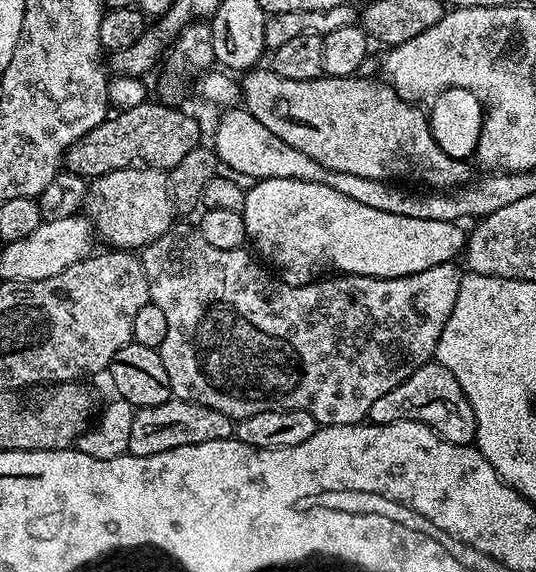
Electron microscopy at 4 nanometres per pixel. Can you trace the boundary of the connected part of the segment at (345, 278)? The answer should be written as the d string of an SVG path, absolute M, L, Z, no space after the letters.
M173 228L158 240L143 247L142 261L148 281L149 299L154 304L158 304L158 308L162 308L162 312L166 312L166 340L162 340L159 352L162 356L162 364L166 364L166 376L172 378L170 380L172 398L180 398L183 402L202 404L206 408L222 412L233 420L254 416L254 412L266 412L267 410L301 410L310 412L310 416L314 416L317 427L355 426L363 423L367 419L364 417L369 414L372 417L369 419L378 426L385 426L391 422L421 422L456 446L471 446L475 443L474 408L470 404L470 400L466 398L462 384L458 384L454 372L450 372L445 366L433 360L436 345L442 336L442 328L446 328L446 320L450 320L450 312L454 312L454 300L458 300L458 288L462 274L461 271L456 271L457 263L455 261L443 262L434 268L426 268L426 272L398 276L397 278L371 278L361 274L337 273L336 278L324 276L317 281L308 282L305 286L291 286L280 281L275 273L265 269L251 253L248 255L246 251L247 249L244 248L239 250L214 248L210 244L206 244L206 240L202 240L200 231L196 228L192 228L192 230Z

